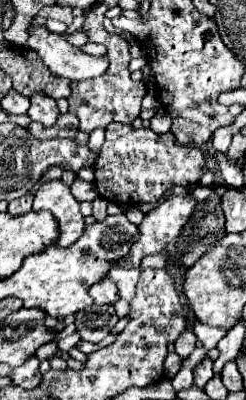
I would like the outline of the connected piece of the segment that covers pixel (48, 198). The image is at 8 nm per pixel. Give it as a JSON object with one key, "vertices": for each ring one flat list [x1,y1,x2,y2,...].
{"vertices":[[59,181,43,183,33,199,33,211,51,211,59,223,59,237,55,245,69,247,83,235,83,215,79,211,77,199,71,195,69,187]]}

